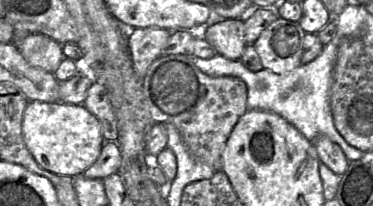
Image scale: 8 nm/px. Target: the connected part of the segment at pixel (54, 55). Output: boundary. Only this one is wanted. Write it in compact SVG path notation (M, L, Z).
M31 34L17 48L28 64L53 74L63 59L62 47L50 37Z

